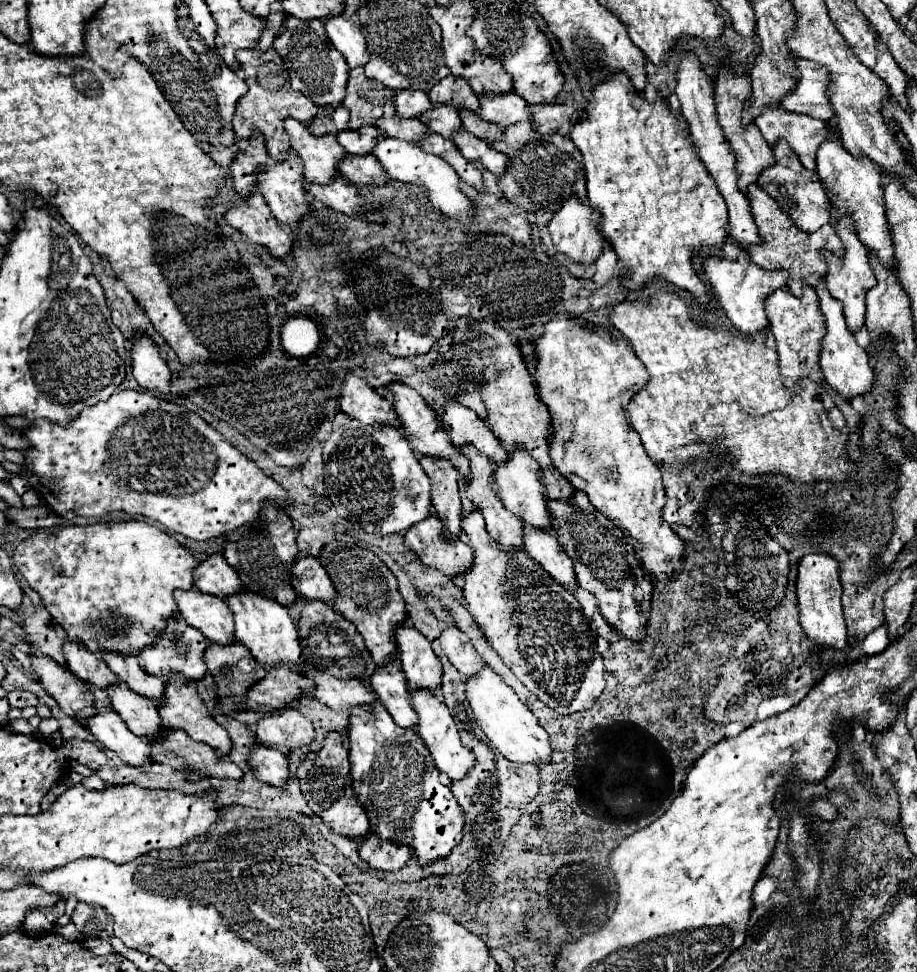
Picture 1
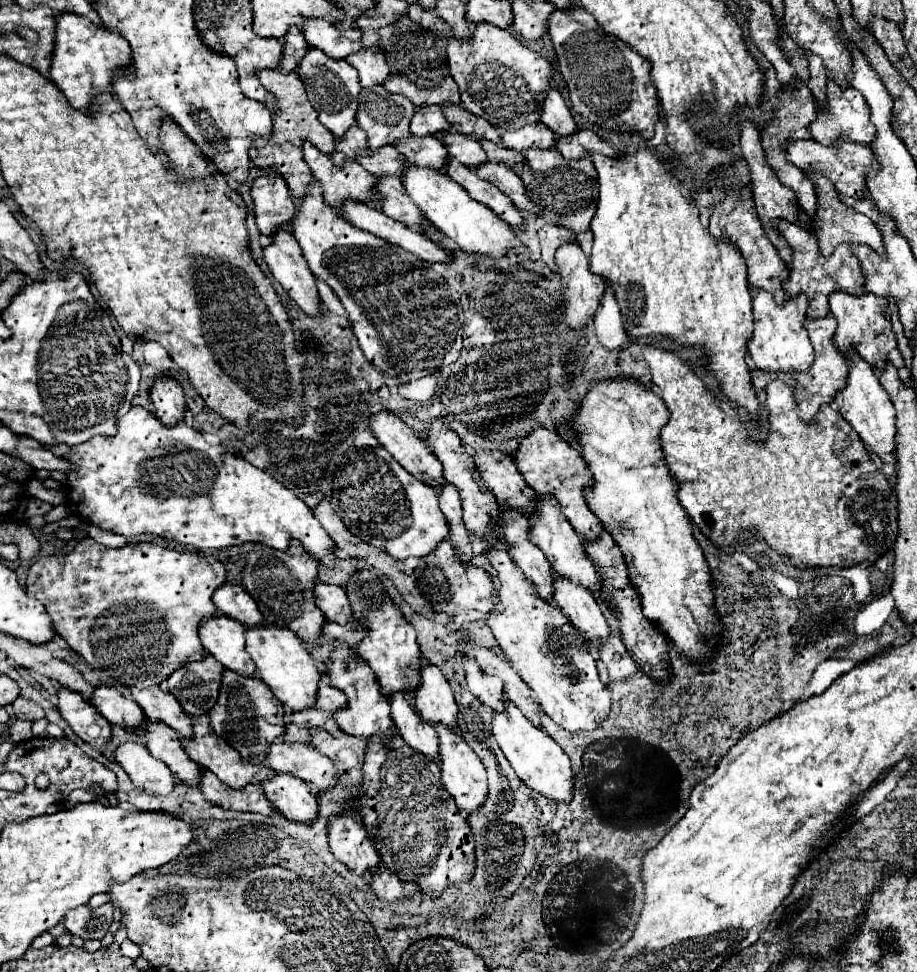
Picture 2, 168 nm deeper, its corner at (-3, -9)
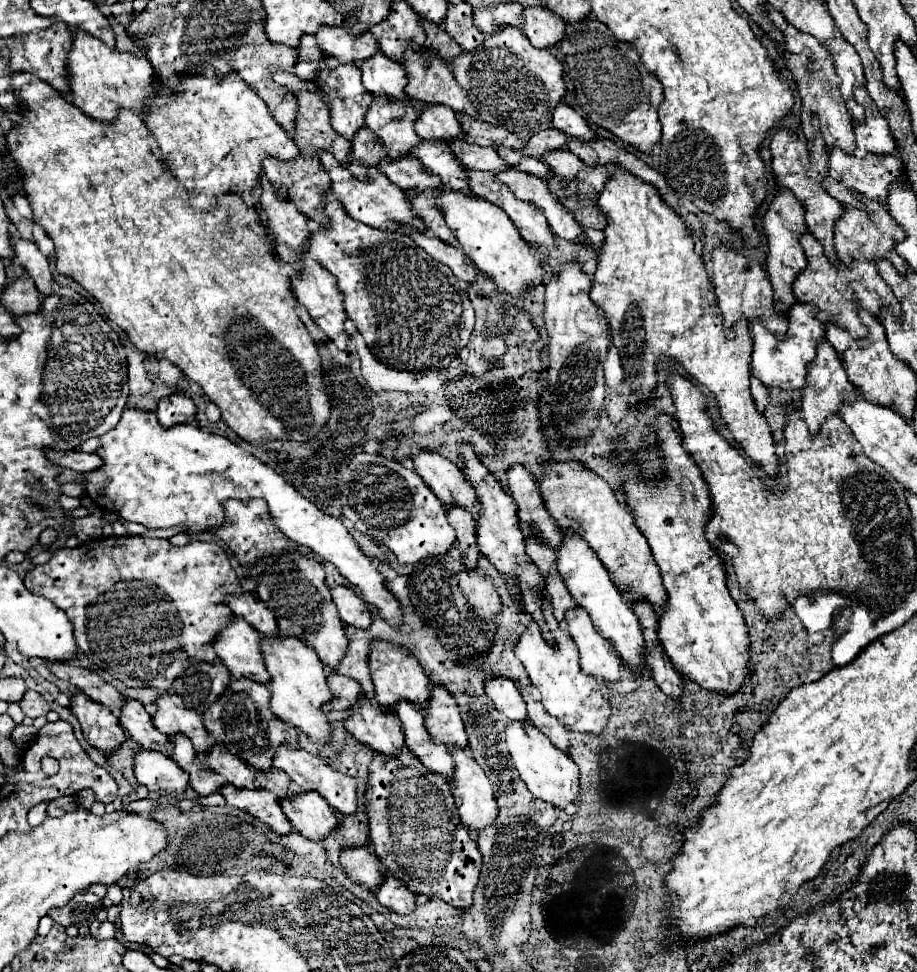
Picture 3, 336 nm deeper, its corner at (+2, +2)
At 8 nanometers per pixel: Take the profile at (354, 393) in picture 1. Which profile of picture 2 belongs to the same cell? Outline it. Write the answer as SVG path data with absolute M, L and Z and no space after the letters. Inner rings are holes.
M381 409L379 413L375 413L375 415L369 417L369 427L371 427L373 437L375 437L411 475L415 475L417 479L421 479L423 483L433 485L433 487L445 483L443 467L441 467L441 463L437 461L437 457L435 457L435 455L431 453L431 449L423 443L423 439L421 439L411 427L407 427L397 415L393 415L393 413L387 411L387 409Z

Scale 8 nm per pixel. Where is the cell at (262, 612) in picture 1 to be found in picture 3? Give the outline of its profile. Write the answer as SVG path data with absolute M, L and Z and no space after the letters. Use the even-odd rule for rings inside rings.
M264 638L262 652L266 660L266 670L272 680L268 684L272 692L272 712L280 716L286 724L304 732L310 740L318 744L328 744L332 736L330 718L322 712L322 704L332 700L332 692L326 684L324 666L318 660L318 654L302 644L298 638Z

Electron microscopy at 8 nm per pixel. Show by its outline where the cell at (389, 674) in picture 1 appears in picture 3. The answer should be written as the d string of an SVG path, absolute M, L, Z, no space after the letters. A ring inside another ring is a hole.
M398 702L396 714L404 726L406 746L412 750L412 754L426 766L430 772L440 772L444 778L452 780L454 776L454 760L442 744L434 744L432 736L424 728L424 716L414 708L410 702Z

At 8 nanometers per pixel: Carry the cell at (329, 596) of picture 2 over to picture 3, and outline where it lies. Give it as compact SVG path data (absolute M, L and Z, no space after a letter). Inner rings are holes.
M336 586L332 590L332 598L334 598L334 604L338 606L340 618L348 626L368 628L372 624L372 614L370 614L366 602L362 598L358 598L352 588L348 588L348 586Z

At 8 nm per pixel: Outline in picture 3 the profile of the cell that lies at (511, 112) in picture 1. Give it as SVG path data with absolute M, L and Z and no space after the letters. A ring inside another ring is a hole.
M550 128L550 130L542 130L538 134L534 134L526 146L524 146L524 154L526 156L534 156L534 158L540 158L542 154L548 154L552 150L566 150L566 142L568 142L568 136L558 132L556 128Z

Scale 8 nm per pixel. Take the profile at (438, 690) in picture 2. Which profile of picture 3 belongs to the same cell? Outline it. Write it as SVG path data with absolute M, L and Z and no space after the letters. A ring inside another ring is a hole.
M432 686L430 708L426 710L424 724L438 744L444 744L448 748L464 748L468 744L458 704L442 686Z

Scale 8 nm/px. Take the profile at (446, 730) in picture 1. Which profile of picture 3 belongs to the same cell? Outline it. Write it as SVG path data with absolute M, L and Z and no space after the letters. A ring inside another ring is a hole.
M452 748L450 752L456 762L452 794L460 812L460 820L472 832L488 828L498 816L492 784L468 750Z

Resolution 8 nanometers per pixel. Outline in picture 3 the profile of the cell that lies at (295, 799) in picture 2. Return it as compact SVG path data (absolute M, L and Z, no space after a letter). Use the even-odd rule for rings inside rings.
M302 792L282 800L282 810L290 824L308 840L320 842L338 828L338 812L334 812L318 792Z

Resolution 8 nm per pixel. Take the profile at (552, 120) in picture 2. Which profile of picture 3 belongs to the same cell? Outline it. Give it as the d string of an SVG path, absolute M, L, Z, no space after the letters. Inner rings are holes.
M560 102L558 108L554 110L554 128L564 132L570 138L578 138L582 142L594 140L594 132L586 124L586 120L564 102Z

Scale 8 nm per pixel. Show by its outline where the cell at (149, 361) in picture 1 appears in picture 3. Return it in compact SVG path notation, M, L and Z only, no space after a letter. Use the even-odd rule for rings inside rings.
M172 394L160 400L156 416L164 428L172 428L174 424L190 424L194 422L196 406L186 394Z

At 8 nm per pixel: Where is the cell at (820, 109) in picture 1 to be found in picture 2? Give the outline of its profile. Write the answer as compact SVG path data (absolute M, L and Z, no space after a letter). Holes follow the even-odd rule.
M833 77L827 79L825 99L817 103L815 121L811 121L809 131L811 131L811 137L819 143L833 143L833 141L845 139L845 141L857 141L857 143L869 145L875 137L875 127L869 121L869 111L863 95L859 95L859 91L855 91L853 87L841 87L839 83L835 83Z

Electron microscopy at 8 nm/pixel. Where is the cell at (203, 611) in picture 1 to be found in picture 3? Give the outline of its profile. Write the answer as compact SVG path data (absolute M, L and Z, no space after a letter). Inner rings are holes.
M234 618L214 642L214 650L232 678L252 678L260 684L270 682L260 650L260 634L242 618Z

